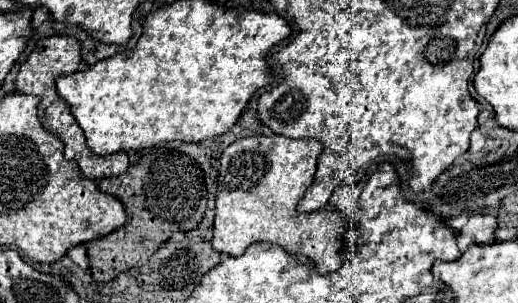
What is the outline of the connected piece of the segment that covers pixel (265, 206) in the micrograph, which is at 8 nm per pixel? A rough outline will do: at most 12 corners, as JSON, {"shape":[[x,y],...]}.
{"shape":[[317,139],[231,143],[217,177],[213,247],[277,243],[325,275],[343,211],[297,213]]}

